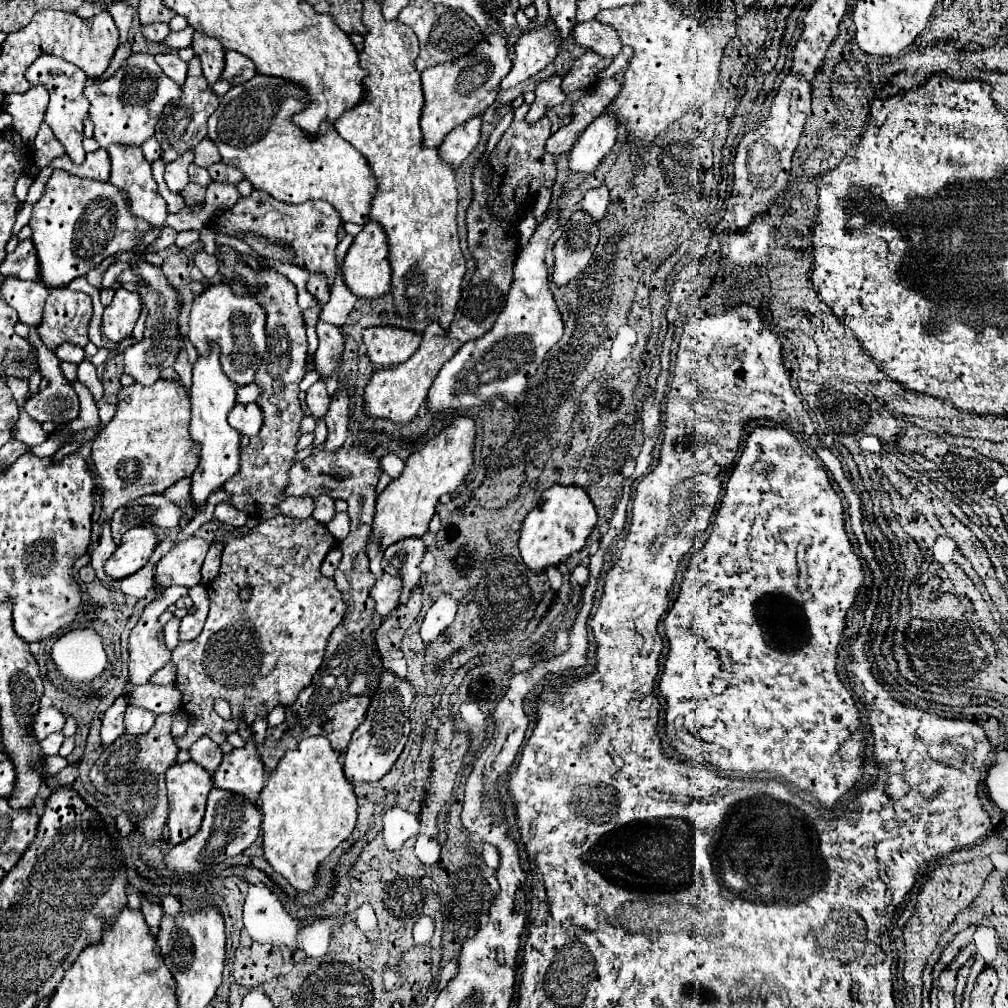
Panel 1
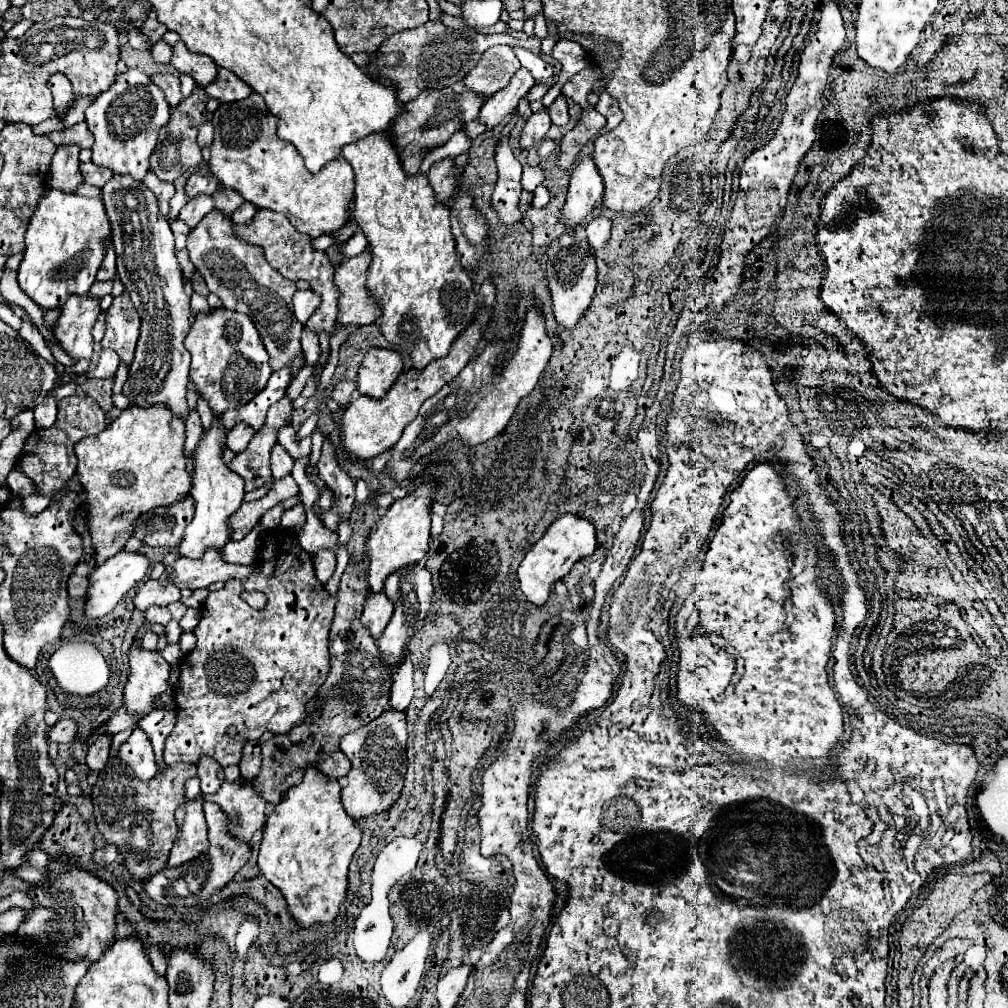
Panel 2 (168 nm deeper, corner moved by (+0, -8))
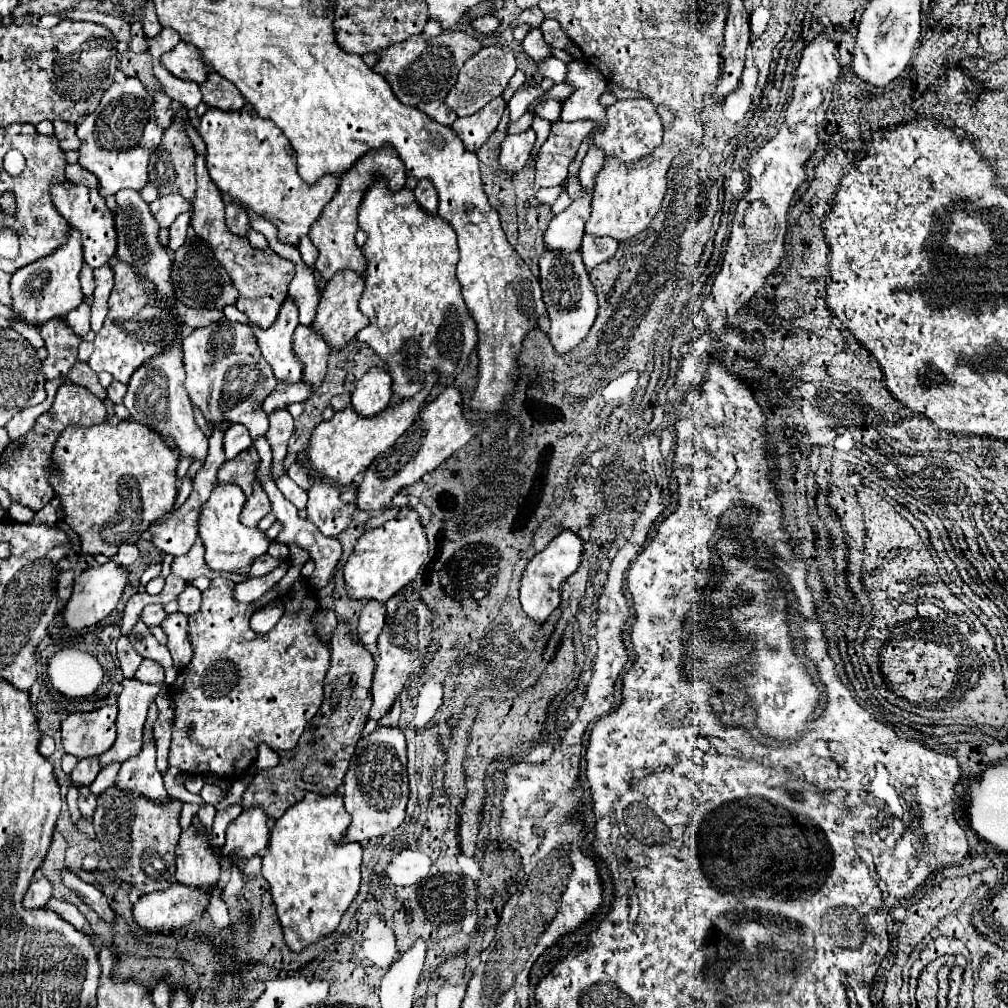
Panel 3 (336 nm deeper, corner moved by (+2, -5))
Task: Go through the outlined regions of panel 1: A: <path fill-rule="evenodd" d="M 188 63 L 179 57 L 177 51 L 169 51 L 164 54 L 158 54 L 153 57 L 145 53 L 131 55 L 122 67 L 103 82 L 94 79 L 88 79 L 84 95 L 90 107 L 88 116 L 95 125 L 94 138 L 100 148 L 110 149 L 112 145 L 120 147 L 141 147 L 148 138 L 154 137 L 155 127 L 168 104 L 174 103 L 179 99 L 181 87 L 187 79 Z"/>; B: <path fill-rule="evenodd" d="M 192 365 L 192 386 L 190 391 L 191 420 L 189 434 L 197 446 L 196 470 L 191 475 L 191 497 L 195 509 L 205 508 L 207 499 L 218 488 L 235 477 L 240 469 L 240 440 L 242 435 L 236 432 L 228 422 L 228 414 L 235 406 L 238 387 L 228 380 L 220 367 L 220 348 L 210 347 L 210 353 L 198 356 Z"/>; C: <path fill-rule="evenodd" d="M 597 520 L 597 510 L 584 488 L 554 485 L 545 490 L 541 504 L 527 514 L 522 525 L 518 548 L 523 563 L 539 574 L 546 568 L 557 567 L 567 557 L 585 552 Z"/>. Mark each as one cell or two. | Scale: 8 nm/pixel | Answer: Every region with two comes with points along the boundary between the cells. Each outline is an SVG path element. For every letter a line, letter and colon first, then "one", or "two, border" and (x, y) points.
A: two, border (155, 57), (154, 61), (160, 69), (180, 87)
B: one
C: one

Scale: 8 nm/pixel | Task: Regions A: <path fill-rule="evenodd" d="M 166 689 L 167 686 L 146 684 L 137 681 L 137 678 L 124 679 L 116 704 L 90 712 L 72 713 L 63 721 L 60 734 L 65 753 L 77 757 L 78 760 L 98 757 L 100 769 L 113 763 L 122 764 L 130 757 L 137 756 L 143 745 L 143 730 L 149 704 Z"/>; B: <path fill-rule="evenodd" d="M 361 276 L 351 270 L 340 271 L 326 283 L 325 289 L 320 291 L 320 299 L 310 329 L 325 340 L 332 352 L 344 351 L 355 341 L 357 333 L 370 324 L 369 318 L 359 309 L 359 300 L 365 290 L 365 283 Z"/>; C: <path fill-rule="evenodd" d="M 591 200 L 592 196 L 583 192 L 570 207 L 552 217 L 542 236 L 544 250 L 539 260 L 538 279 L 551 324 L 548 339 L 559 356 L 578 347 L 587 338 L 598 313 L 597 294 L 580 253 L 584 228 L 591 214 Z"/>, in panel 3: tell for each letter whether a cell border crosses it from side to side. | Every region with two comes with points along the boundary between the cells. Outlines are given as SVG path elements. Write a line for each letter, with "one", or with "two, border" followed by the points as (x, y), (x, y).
A: two, border (116, 703), (115, 740), (111, 746), (97, 756)
B: one
C: two, border (544, 250), (567, 250), (569, 252), (579, 250)

